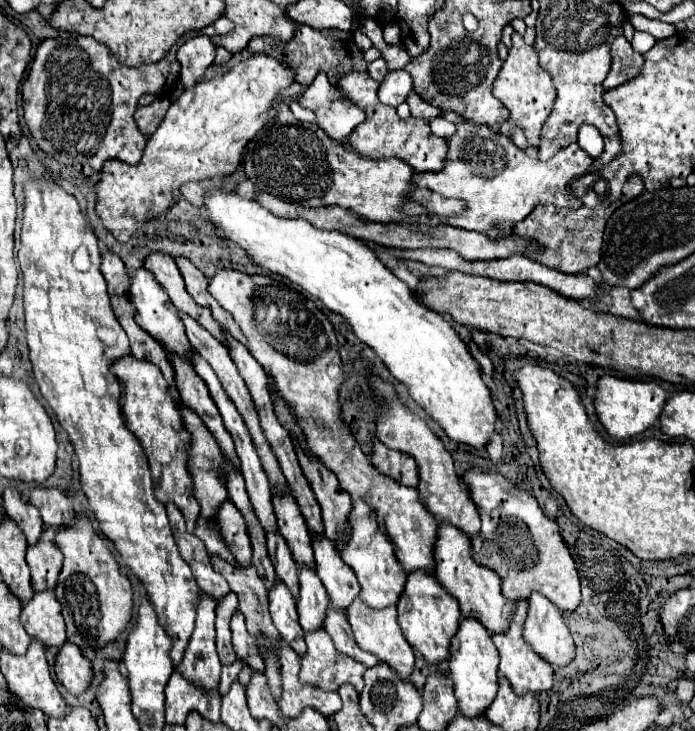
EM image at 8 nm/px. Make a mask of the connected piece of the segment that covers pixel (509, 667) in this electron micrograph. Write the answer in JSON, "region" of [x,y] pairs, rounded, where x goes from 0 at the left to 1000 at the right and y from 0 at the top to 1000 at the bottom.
{"region":[[[745,821],[745,832],[742,832],[742,840],[740,840],[740,845],[737,845],[737,854],[734,854],[731,865],[708,870],[708,878],[711,878],[711,884],[717,886],[717,895],[719,895],[717,922],[725,925],[725,927],[734,933],[740,949],[745,949],[745,952],[751,952],[751,949],[757,949],[757,947],[771,947],[771,949],[774,949],[774,947],[791,944],[791,941],[794,941],[794,925],[797,925],[794,911],[791,911],[788,906],[777,903],[777,897],[771,897],[771,895],[760,886],[760,881],[754,881],[754,876],[751,876],[751,859],[754,859],[757,834],[760,834],[757,821]]]}

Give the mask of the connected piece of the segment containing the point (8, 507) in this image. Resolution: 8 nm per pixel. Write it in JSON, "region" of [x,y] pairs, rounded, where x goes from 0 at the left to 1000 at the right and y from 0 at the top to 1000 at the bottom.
{"region":[[[9,668],[6,676],[3,676],[3,681],[6,681],[6,698],[9,698],[9,703],[17,711],[23,711],[23,717],[35,728],[40,744],[43,747],[52,744],[55,736],[58,736],[58,731],[60,731],[60,725],[63,725],[55,698],[46,689],[35,687],[35,681],[29,679],[29,673],[20,670],[20,668]]]}

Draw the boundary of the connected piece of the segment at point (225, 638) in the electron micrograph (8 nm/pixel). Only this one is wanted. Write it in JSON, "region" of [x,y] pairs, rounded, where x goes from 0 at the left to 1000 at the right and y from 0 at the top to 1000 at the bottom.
{"region":[[[331,810],[328,815],[322,815],[322,821],[317,821],[311,832],[311,886],[319,908],[334,908],[340,903],[340,895],[334,892],[331,881],[331,848],[340,837],[342,837],[342,821]]]}

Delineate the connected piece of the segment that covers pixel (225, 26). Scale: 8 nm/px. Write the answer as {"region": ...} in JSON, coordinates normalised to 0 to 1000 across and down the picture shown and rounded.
{"region":[[[314,25],[314,27],[305,30],[302,36],[296,36],[296,38],[291,41],[291,47],[308,49],[308,47],[325,47],[325,44],[331,44],[331,41],[334,41],[334,30],[331,30],[331,27],[322,27],[322,25]]]}

